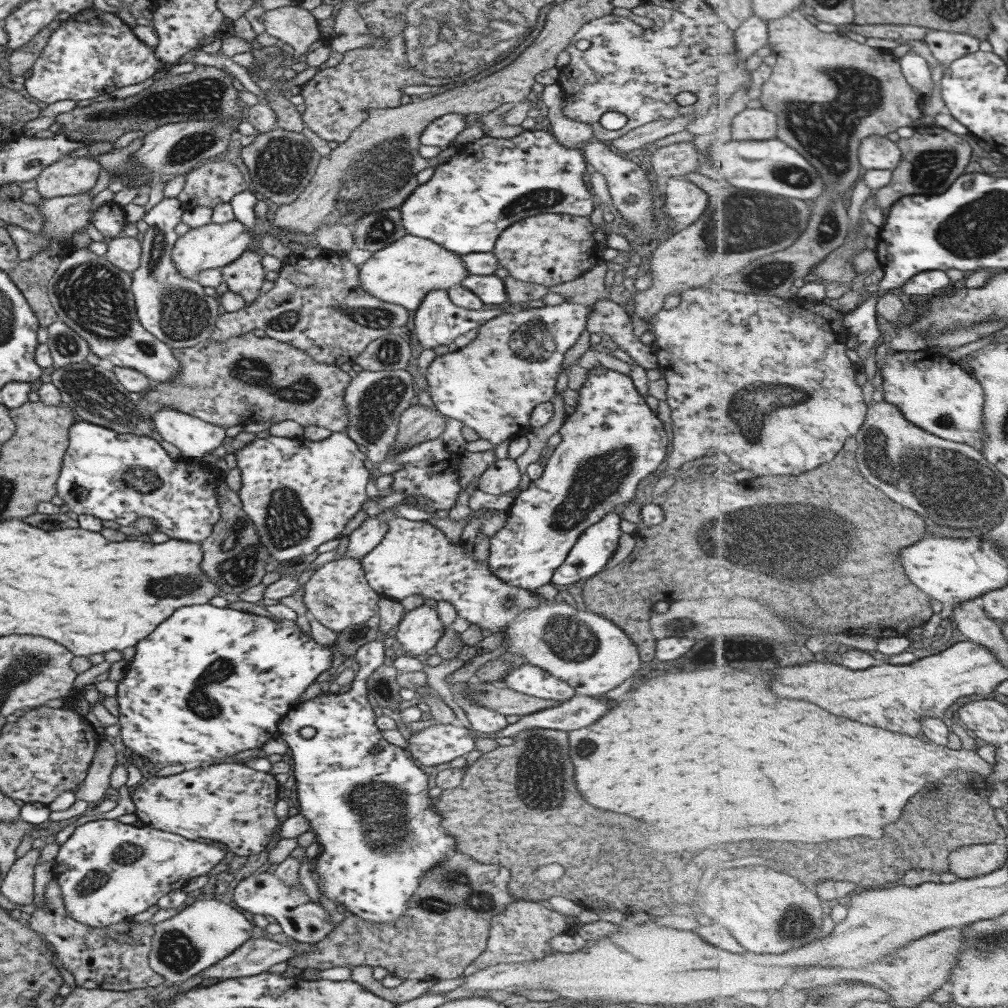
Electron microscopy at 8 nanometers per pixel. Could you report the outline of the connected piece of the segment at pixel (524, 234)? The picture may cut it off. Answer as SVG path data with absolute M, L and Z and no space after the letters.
M547 213L519 220L506 228L496 240L493 253L511 278L551 287L576 281L576 278L600 265L603 252L608 248L606 238L606 234L592 224L589 217Z

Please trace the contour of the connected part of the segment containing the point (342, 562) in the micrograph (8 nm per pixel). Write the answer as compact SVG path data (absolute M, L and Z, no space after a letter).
M341 557L340 559L335 558L333 561L325 563L322 567L315 570L304 585L303 602L307 610L314 614L314 618L316 618L320 624L323 624L334 632L341 632L341 630L344 630L346 627L366 622L377 614L379 612L379 600L381 597L382 596L377 593L367 581L360 558Z

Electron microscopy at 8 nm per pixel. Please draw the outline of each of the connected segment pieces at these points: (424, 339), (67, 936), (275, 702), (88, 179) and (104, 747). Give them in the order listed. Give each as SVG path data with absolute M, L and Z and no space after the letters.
M436 289L428 292L420 306L414 311L414 330L420 345L426 348L426 350L433 350L442 345L448 347L458 336L474 330L474 328L479 328L479 326L482 326L491 318L500 316L502 313L507 313L507 309L502 307L488 310L470 310L456 306L449 299L447 290Z
M55 878L46 887L46 908L36 909L28 921L29 927L40 936L45 936L55 948L64 969L75 976L75 982L85 989L109 991L131 991L162 986L164 977L150 969L149 950L155 933L155 925L146 922L132 922L130 918L105 928L94 928L67 916L63 896Z
M210 603L188 605L178 608L170 618L164 620L150 635L136 644L136 653L127 666L127 674L118 683L116 699L120 705L120 736L124 745L131 754L136 754L146 763L183 764L187 768L196 766L213 765L224 762L226 758L234 756L245 750L262 749L270 739L278 736L279 721L286 711L291 711L299 702L301 694L320 676L332 666L332 652L310 635L306 635L292 620L281 619L278 622L268 616L261 616L247 611L237 611L230 607L219 608Z
M64 157L42 169L36 188L46 199L78 196L90 191L98 180L102 165L92 157Z
M107 738L96 748L96 754L91 767L88 769L87 777L82 786L75 791L77 800L85 800L91 806L100 800L110 788L112 769L116 762L116 748Z

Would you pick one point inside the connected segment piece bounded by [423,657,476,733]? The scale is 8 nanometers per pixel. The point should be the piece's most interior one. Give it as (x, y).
(436, 676)

